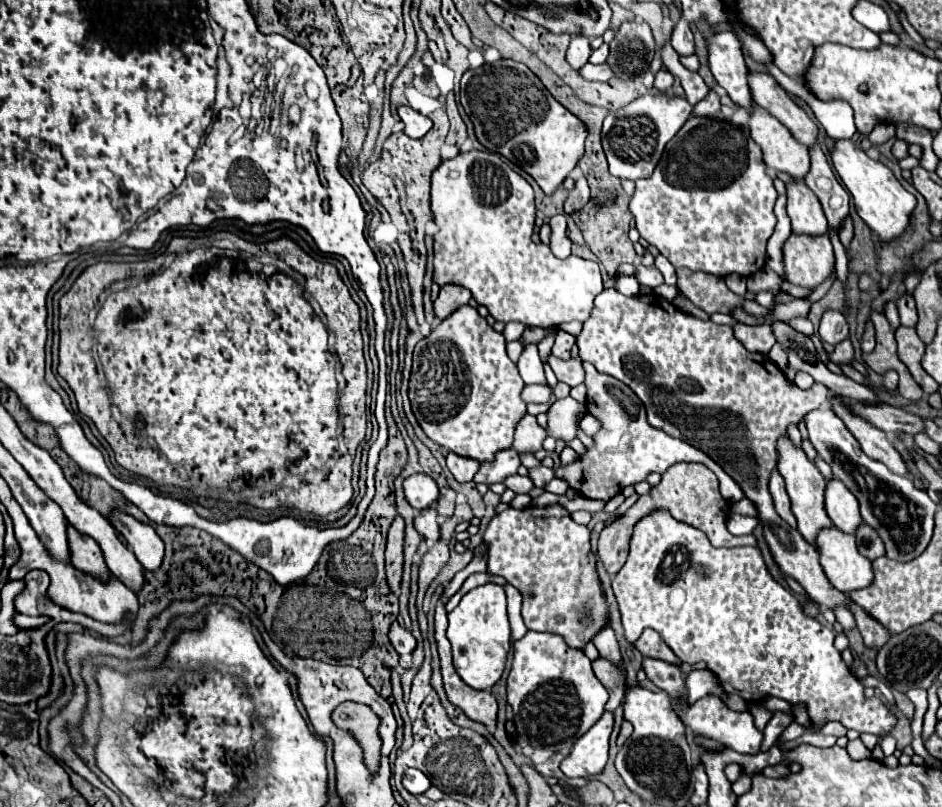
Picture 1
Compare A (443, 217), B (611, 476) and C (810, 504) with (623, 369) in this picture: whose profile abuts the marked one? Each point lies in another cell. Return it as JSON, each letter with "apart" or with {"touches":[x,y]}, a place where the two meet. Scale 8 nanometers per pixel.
{"A":{"touches":[593,304]},"B":{"touches":[664,430]},"C":{"touches":[778,449]}}

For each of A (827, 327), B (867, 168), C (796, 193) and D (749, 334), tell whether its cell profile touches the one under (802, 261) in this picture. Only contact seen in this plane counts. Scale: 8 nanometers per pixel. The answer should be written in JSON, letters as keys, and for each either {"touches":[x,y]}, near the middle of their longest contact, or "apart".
{"A":"apart","B":"apart","C":{"touches":[809,234]},"D":"apart"}

